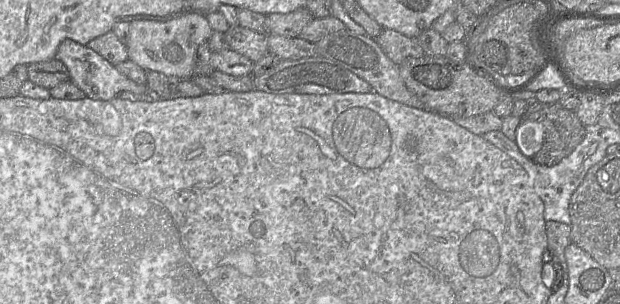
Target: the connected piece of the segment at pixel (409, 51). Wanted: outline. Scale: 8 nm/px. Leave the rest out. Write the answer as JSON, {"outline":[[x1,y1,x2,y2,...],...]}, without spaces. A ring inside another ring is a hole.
{"outline":[[383,28,373,39,389,59,398,65,407,58,419,58,425,55,416,38,407,37,392,29]]}

